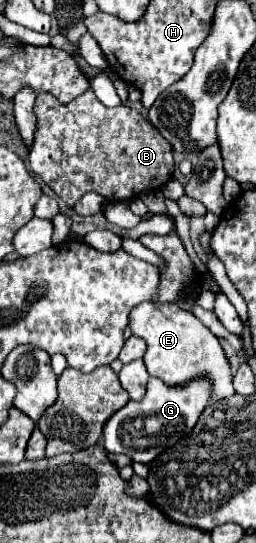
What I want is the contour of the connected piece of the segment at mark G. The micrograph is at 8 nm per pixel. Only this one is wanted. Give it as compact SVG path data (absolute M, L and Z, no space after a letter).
M151 378L143 400L129 400L109 418L103 428L103 446L113 454L127 454L131 460L147 464L157 458L161 450L173 446L179 438L187 436L209 402L211 394L209 382L205 378L193 380L183 388L169 388L167 384L163 384L163 380Z

